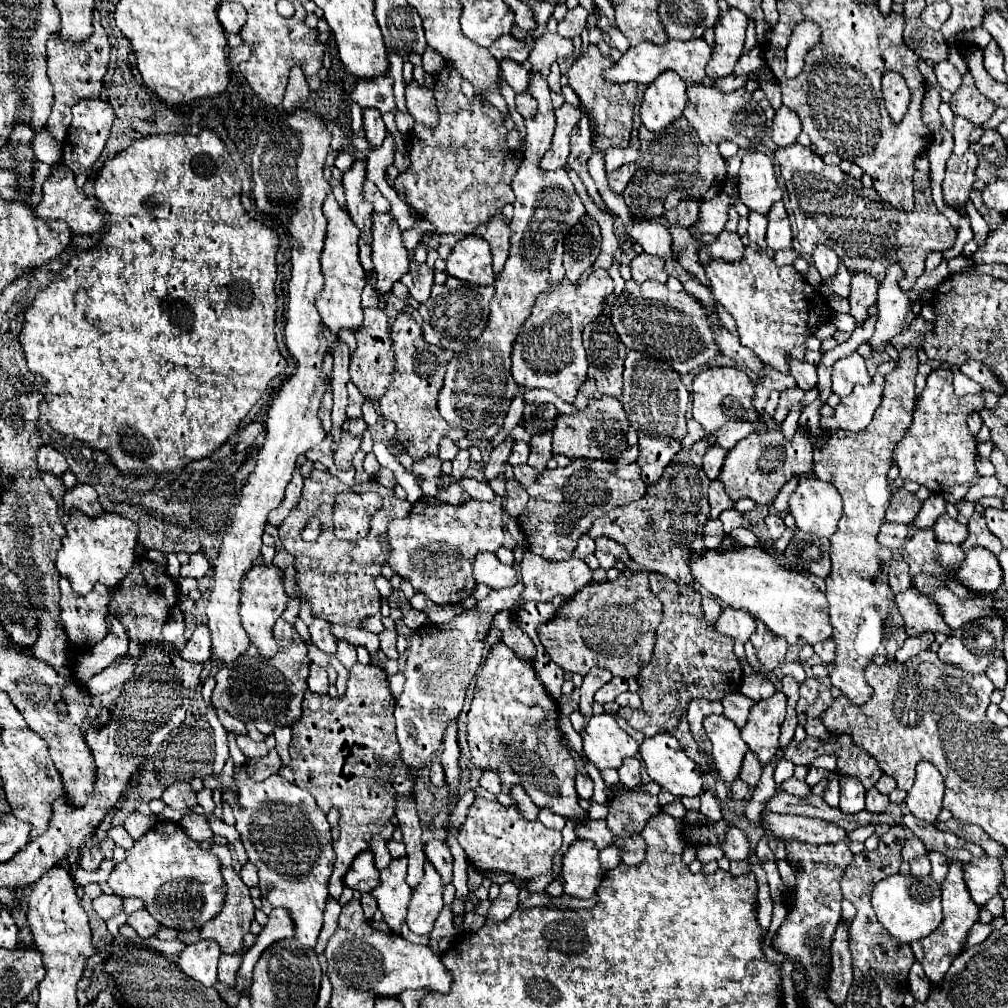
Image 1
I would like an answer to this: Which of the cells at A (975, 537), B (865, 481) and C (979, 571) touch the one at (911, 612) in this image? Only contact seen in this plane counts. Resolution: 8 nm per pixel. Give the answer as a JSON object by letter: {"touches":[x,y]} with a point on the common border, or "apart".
{"A":"apart","B":{"touches":[901,616]},"C":"apart"}

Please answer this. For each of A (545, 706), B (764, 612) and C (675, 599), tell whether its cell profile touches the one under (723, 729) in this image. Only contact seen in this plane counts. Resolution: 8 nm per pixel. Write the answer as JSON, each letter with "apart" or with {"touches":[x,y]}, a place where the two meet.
{"A":"apart","B":"apart","C":{"touches":[712,762]}}

